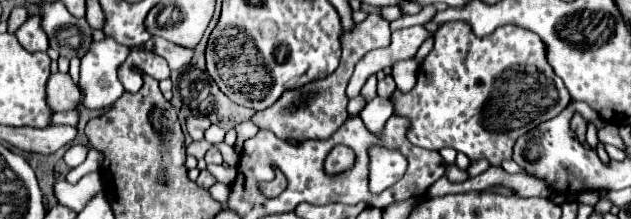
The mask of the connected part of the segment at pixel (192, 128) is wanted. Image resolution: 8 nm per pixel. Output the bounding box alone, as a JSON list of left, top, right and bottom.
[186,117,210,141]

